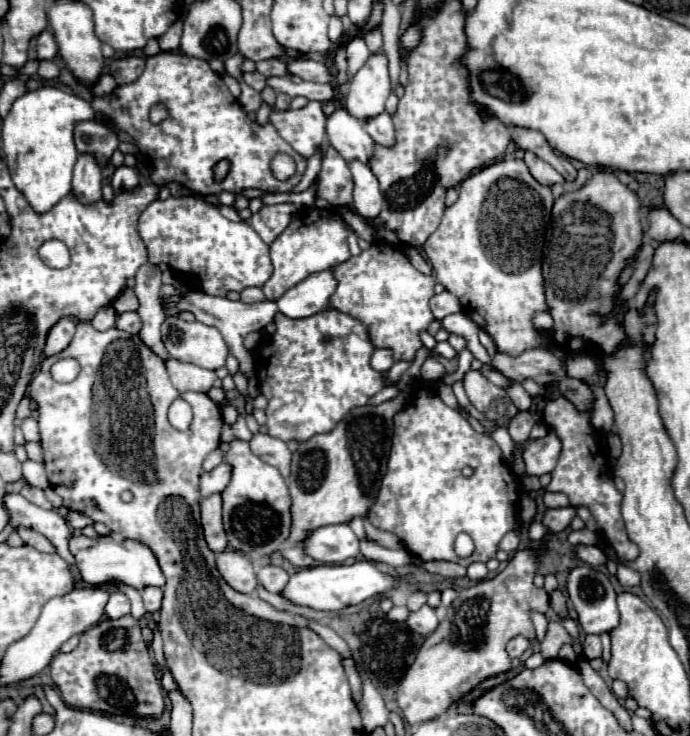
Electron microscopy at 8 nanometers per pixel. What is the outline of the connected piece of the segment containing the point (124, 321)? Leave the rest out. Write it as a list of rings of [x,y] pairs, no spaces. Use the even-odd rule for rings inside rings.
[[[125,312],[125,314],[119,314],[117,318],[117,326],[129,334],[139,334],[141,330],[141,318],[137,312]]]

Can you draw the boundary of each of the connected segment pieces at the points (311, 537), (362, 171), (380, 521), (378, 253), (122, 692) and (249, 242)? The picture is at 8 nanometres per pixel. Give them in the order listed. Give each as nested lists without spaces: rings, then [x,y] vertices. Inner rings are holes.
[[[347,524],[321,526],[303,538],[301,548],[321,564],[343,564],[347,558],[359,556],[359,538]]]
[[[359,160],[349,162],[349,170],[353,174],[353,206],[363,218],[377,218],[381,212],[381,190],[377,176]]]
[[[417,388],[413,406],[395,414],[393,424],[391,460],[387,462],[387,472],[381,478],[379,492],[369,508],[369,522],[379,530],[397,534],[405,548],[423,560],[451,560],[469,566],[473,562],[487,562],[495,558],[501,538],[515,526],[519,508],[519,482],[515,480],[509,464],[501,460],[499,446],[491,438],[477,434],[471,424],[459,412],[445,406],[431,388]],[[463,466],[471,466],[475,470],[473,476],[465,478],[461,474]],[[461,532],[469,534],[475,542],[475,552],[469,558],[459,558],[453,550],[455,538]]]
[[[383,242],[371,244],[371,248],[363,250],[359,256],[351,256],[331,270],[337,288],[329,298],[329,308],[345,312],[367,326],[371,344],[375,348],[393,350],[395,362],[411,362],[423,346],[419,334],[433,322],[429,300],[433,298],[435,278],[415,270],[403,252]]]
[[[131,614],[117,620],[103,620],[83,632],[73,652],[57,654],[51,660],[51,678],[63,702],[71,708],[131,718],[161,718],[165,710],[163,688],[153,674],[153,662],[141,636],[139,620]]]
[[[169,196],[167,200],[155,200],[147,206],[137,222],[139,236],[143,238],[149,250],[149,262],[153,264],[169,264],[177,274],[199,278],[201,290],[211,296],[225,296],[229,290],[245,290],[249,286],[261,288],[271,278],[271,260],[269,246],[251,230],[247,222],[231,222],[219,214],[217,208],[193,196]]]

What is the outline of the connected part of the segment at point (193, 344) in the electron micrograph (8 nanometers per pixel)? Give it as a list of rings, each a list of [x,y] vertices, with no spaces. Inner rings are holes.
[[[165,318],[163,342],[171,354],[181,362],[191,362],[207,370],[225,366],[227,344],[219,330],[203,326],[201,322],[185,322],[181,318]]]

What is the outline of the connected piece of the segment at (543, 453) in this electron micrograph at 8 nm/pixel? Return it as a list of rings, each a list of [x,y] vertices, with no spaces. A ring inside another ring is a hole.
[[[547,434],[541,440],[529,440],[523,448],[523,460],[525,470],[529,476],[541,476],[555,468],[555,462],[559,458],[559,438],[555,434]]]

